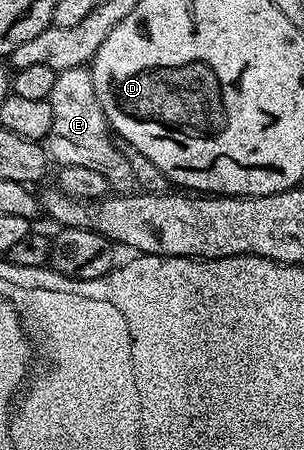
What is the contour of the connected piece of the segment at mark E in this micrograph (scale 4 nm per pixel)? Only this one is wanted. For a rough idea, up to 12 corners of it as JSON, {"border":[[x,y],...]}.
{"border":[[91,68],[59,70],[46,138],[55,164],[117,194],[136,169],[94,95]]}

